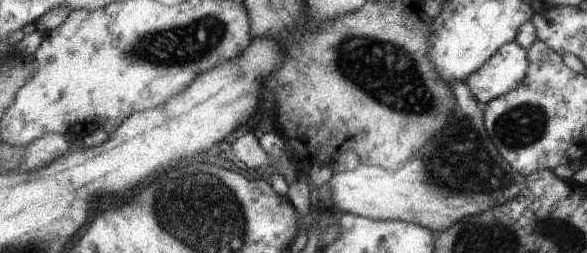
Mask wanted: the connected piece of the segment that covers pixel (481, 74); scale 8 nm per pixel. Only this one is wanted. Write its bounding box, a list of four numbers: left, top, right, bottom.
[468,41,531,104]

